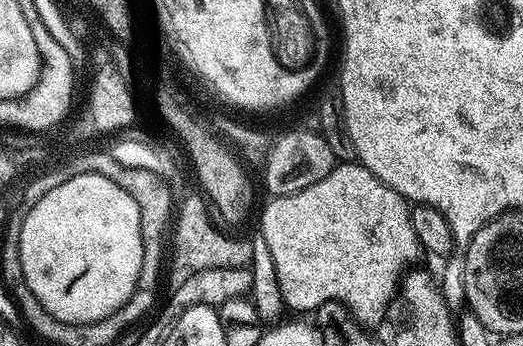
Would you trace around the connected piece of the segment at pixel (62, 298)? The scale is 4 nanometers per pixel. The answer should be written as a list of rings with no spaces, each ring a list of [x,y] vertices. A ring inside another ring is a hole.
[[[79,174],[66,180],[66,184],[58,184],[58,188],[50,188],[50,192],[46,192],[46,196],[42,196],[42,200],[38,200],[38,204],[34,204],[34,208],[26,211],[24,223],[20,225],[20,263],[22,264],[24,282],[30,288],[30,292],[34,292],[34,296],[42,304],[42,308],[46,308],[46,312],[59,322],[90,324],[102,320],[118,308],[122,308],[122,304],[126,304],[126,300],[130,300],[130,296],[141,285],[140,273],[145,269],[142,264],[143,255],[138,206],[134,204],[134,198],[130,196],[130,192],[118,188],[118,184],[114,184],[114,180],[110,180],[106,176]]]

